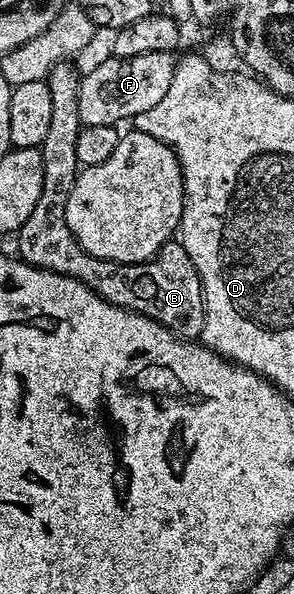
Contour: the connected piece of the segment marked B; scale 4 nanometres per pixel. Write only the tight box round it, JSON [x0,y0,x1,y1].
[17,62,205,341]

